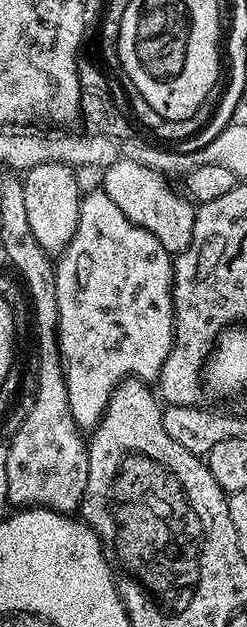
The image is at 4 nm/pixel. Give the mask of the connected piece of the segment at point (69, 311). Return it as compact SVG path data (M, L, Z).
M104 190L84 193L79 206L79 222L75 226L75 234L71 242L56 257L55 260L55 298L59 306L59 318L57 319L57 341L61 347L61 365L65 375L65 385L67 386L67 402L73 415L73 422L81 430L92 430L97 427L97 423L103 418L105 407L109 405L111 394L125 380L136 378L146 382L153 382L160 377L163 362L167 362L167 354L171 354L173 349L173 330L175 321L173 319L173 262L174 257L167 250L163 250L163 242L155 238L143 226L135 226L115 202Z

